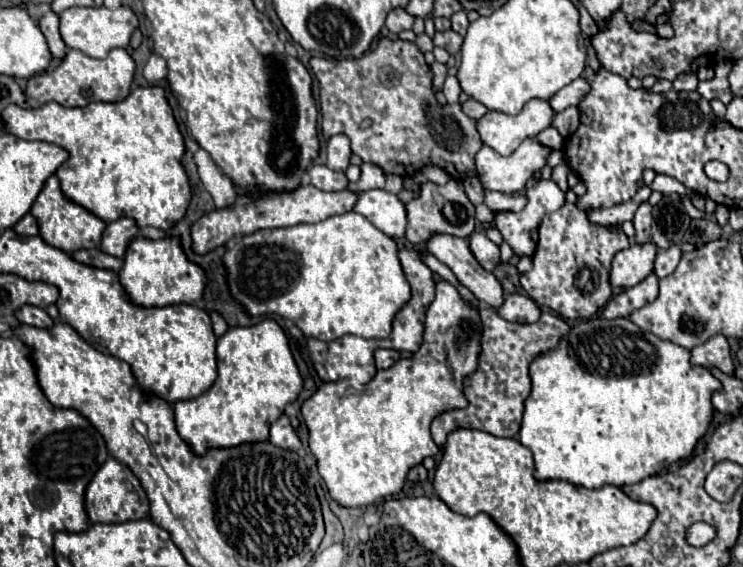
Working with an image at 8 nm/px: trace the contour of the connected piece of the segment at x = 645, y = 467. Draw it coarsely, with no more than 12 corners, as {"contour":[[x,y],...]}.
{"contour":[[627,318],[529,366],[535,478],[637,484],[721,382]]}

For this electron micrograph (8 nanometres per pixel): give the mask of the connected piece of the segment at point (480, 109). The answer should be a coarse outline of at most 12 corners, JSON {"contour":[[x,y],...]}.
{"contour":[[467,100],[461,104],[469,118],[479,120],[487,114],[481,102]]}

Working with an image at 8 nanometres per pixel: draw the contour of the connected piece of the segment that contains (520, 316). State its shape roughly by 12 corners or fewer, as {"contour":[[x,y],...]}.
{"contour":[[505,294],[497,308],[509,322],[537,322],[539,306],[525,294]]}

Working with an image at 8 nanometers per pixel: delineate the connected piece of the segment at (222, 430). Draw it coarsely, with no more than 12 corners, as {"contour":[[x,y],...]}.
{"contour":[[269,318],[217,340],[219,376],[173,404],[197,456],[265,442],[303,388]]}

